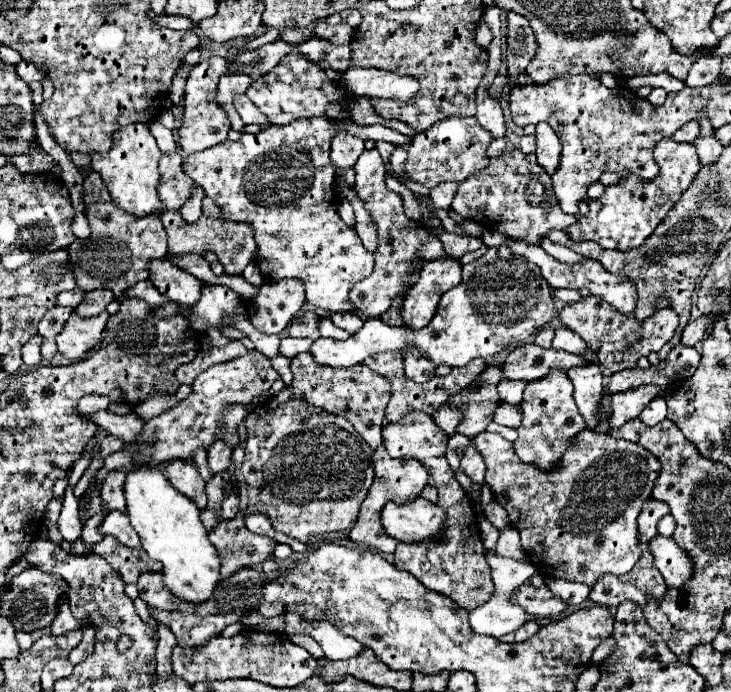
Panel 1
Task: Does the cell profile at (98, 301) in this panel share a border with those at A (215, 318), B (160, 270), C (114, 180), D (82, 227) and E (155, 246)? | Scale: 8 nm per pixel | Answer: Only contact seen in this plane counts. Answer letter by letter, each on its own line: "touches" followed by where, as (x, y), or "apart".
A: apart
B: apart
C: apart
D: apart
E: touches (103, 288)

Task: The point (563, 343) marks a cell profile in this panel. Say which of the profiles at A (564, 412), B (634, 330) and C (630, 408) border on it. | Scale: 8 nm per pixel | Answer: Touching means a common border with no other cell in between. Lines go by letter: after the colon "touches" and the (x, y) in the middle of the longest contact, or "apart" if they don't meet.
A: apart
B: touches (578, 335)
C: apart

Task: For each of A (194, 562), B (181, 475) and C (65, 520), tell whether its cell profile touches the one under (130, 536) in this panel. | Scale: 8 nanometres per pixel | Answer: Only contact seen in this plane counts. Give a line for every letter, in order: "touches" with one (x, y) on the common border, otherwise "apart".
A: touches (134, 529)
B: apart
C: apart

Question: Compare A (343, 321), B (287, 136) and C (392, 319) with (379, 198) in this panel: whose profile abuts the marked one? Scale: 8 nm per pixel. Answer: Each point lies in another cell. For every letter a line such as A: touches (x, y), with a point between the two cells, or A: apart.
A: touches (359, 314)
B: touches (360, 280)
C: touches (392, 304)

